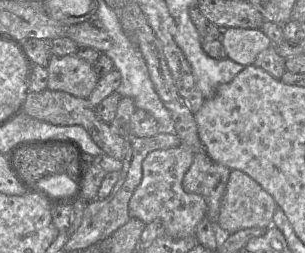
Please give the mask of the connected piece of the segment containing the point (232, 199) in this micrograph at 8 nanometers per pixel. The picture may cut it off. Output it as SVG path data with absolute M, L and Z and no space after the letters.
M231 170L217 225L228 235L247 228L269 228L277 207L274 198L250 176Z

